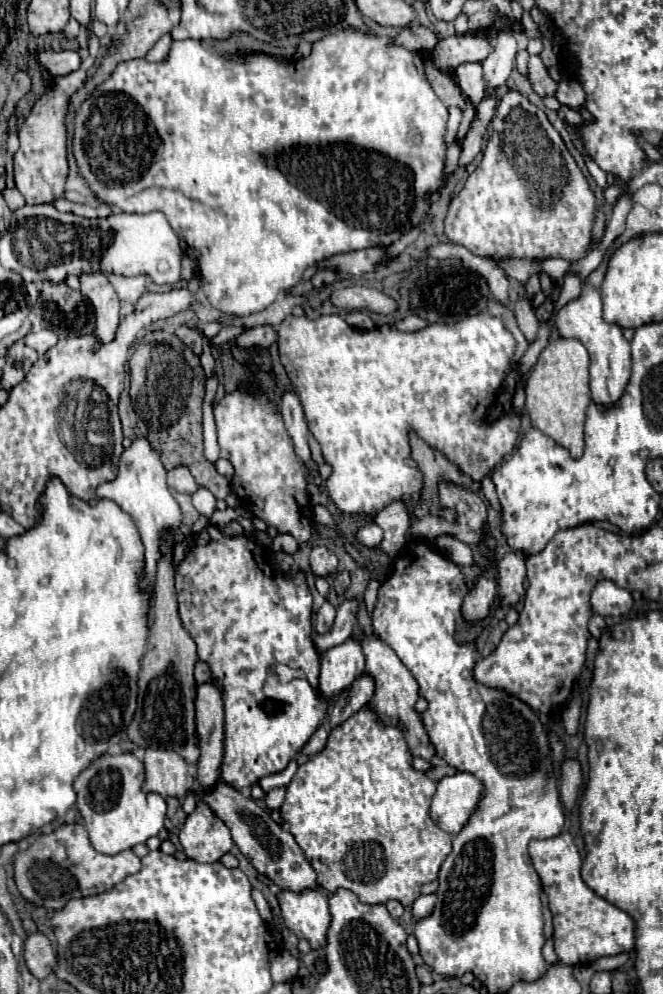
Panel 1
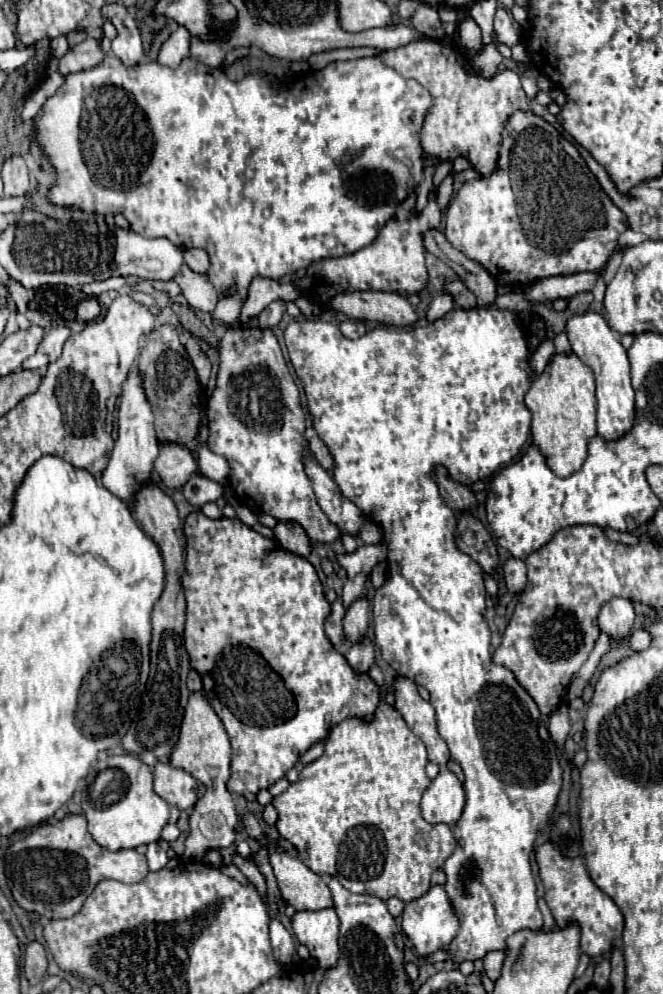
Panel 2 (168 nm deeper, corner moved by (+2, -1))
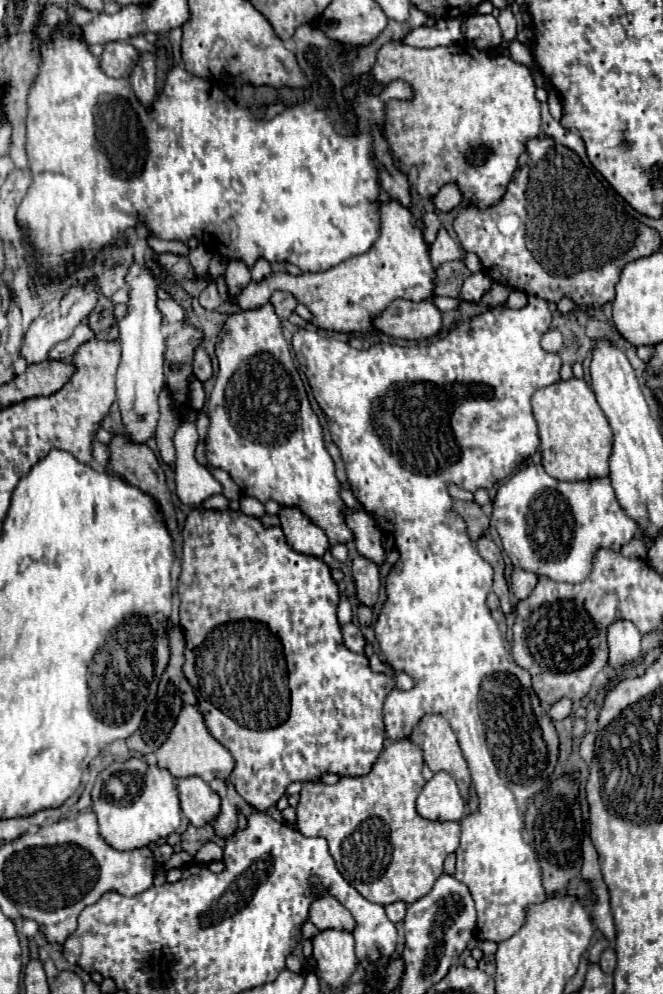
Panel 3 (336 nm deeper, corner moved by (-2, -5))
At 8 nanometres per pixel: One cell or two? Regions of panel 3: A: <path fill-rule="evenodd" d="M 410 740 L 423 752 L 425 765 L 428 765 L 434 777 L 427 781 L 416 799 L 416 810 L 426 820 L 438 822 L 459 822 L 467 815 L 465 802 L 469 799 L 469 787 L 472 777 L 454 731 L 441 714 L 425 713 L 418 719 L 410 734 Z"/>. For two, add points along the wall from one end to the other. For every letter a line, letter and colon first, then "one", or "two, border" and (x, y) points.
A: two, border (435, 772), (447, 771), (453, 777), (465, 801)

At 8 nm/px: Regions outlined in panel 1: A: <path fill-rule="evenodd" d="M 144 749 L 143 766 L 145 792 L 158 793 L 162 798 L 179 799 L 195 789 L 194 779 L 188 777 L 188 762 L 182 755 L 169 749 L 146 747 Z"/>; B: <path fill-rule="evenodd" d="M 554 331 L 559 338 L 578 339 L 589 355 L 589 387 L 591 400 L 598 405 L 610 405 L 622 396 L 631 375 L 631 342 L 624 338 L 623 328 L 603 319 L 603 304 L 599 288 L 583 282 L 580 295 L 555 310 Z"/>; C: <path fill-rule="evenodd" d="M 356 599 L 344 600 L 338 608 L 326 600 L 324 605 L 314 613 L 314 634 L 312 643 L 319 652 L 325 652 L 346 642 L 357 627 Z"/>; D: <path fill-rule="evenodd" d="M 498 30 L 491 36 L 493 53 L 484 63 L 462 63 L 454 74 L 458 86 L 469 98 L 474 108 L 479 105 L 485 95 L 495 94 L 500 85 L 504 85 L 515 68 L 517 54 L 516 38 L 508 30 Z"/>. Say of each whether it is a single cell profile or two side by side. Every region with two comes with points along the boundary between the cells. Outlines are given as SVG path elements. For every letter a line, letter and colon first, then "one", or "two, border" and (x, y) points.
A: one
B: one
C: two, border (337, 608), (331, 626), (323, 633), (314, 633)
D: two, border (481, 63), (483, 79), (485, 94)

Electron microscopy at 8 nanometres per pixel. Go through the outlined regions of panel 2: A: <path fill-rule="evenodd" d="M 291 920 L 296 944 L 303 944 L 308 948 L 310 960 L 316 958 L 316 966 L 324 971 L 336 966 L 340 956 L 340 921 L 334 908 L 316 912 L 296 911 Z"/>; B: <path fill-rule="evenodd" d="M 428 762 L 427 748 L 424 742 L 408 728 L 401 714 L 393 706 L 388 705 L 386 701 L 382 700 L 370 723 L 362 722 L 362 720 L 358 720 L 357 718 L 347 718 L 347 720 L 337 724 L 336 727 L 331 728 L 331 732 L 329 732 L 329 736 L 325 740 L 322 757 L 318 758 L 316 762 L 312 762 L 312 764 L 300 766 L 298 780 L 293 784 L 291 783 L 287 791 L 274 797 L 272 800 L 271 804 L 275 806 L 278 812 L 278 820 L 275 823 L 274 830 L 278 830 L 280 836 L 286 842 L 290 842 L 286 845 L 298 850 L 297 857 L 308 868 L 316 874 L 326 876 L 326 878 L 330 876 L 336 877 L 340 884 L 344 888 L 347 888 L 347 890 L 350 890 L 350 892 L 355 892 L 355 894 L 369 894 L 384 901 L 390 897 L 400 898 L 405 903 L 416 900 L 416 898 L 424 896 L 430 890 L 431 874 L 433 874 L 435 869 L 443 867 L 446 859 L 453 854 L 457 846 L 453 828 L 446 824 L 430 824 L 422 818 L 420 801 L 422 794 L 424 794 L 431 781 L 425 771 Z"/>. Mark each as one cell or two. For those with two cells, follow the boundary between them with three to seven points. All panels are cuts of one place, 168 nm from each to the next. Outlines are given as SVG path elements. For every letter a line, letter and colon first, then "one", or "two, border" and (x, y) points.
A: one
B: one

